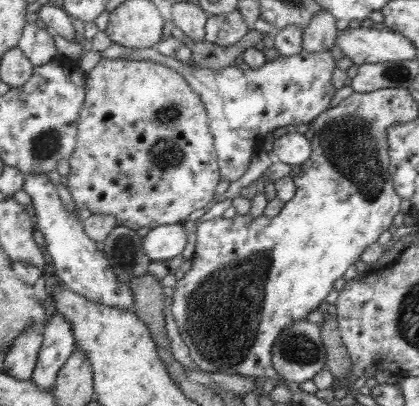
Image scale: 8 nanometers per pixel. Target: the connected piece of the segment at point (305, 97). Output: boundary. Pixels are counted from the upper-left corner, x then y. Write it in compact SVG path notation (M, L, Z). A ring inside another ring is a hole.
M112 44L100 51L100 55L108 59L151 61L175 69L184 77L205 107L217 153L219 175L229 182L238 181L246 173L254 152L262 150L267 133L286 125L310 124L330 107L337 91L331 82L336 62L330 50L314 54L303 49L294 55L280 55L258 68L242 70L233 64L219 71L186 65L152 48L136 49Z

